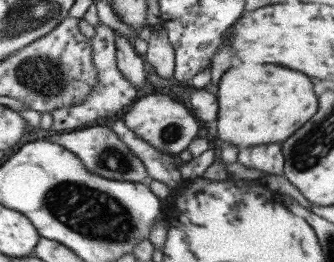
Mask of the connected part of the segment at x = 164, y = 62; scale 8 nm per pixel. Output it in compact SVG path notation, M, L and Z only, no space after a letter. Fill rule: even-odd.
M163 23L151 27L152 35L148 40L149 50L145 55L146 60L154 66L156 74L163 79L175 78L176 50L171 44Z

